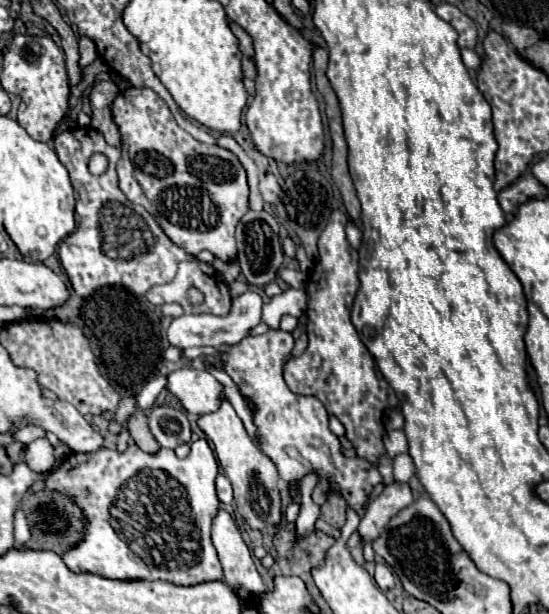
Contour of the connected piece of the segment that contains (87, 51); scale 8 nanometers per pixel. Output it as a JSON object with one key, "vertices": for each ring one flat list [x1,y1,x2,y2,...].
{"vertices":[[80,37,80,67,90,65,96,59,96,45,88,37]]}

